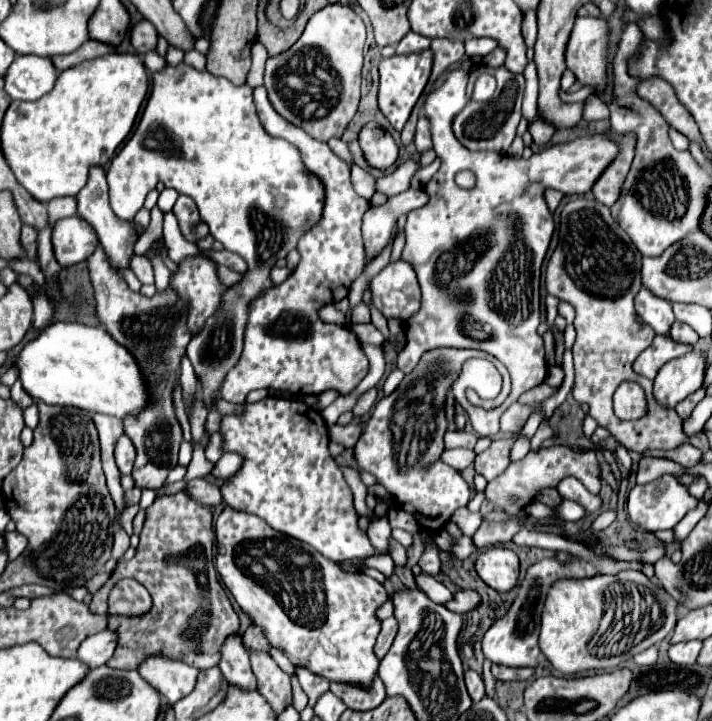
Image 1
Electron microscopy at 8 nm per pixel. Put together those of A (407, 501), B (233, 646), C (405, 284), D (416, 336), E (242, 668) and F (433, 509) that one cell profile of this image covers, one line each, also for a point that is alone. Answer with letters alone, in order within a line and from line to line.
A F
B E
C
D

